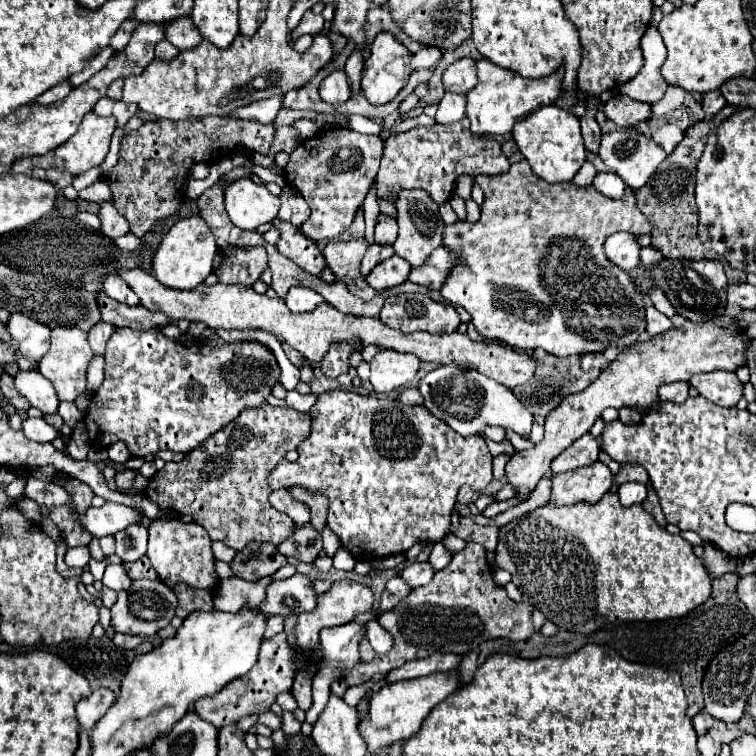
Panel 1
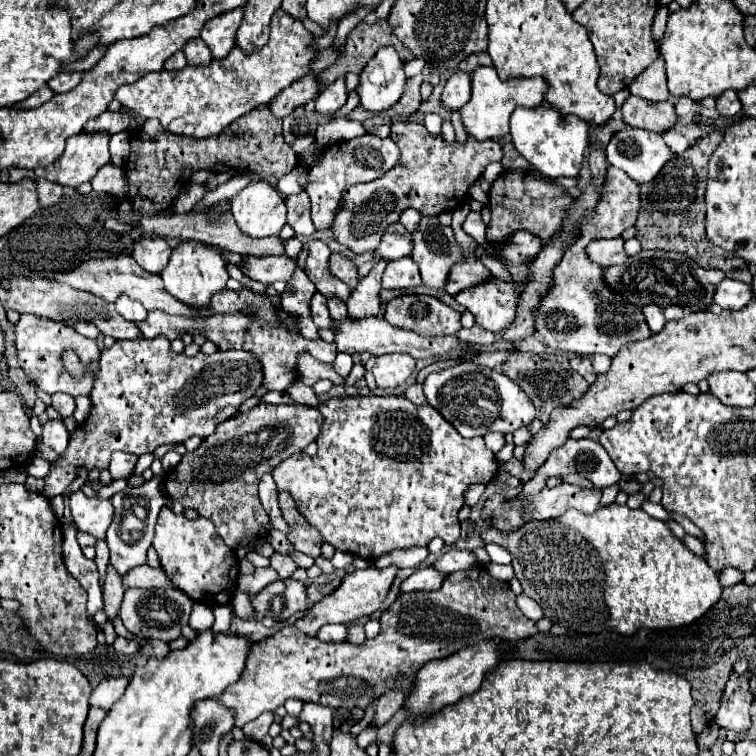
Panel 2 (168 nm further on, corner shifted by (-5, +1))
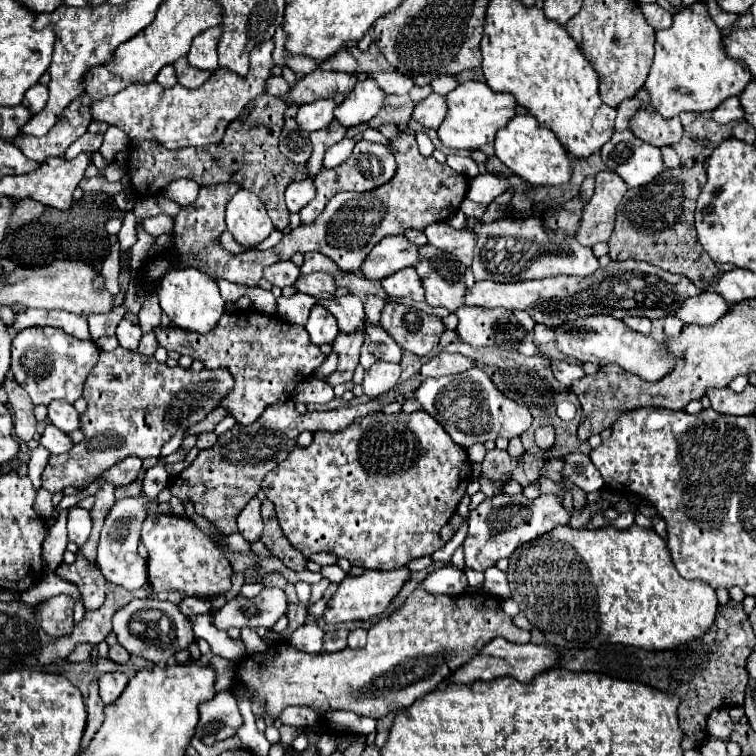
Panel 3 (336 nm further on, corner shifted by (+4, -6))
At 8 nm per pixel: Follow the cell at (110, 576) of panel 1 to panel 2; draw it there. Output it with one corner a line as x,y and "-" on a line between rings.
138,566
136,570
130,570
122,580
124,588
174,588
174,584
170,584
170,578
162,568
150,566

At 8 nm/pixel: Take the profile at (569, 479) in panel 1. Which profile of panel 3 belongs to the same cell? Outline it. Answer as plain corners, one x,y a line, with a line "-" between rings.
501,493
497,497
485,499
469,517
469,533
465,537
465,569
485,571
487,567
495,565
497,559
509,557
513,549
519,545
549,533
557,525
567,525
571,513
563,507
563,501
557,495
539,495
537,499
529,499
523,493
509,495

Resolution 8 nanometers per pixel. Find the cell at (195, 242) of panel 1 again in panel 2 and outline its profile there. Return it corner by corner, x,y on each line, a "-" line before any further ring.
188,240
184,244
180,244
178,248
172,250
170,262
168,266
162,270
162,280
166,290
180,300
182,304
194,308
194,310
202,310
206,306
210,306
210,300
214,294
226,290
226,282
228,282
228,272
226,272
226,262
222,260
220,252
216,248
206,248
200,242

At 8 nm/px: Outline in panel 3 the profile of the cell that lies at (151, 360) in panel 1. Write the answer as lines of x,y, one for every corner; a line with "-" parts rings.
117,347
111,353
101,353
97,365
91,369
83,397
87,401
87,411
81,415
81,431
85,439
81,443
75,443
73,449
65,455
51,455
47,461
47,467
41,475
43,489
49,493
59,493
65,487
85,487
95,477
99,477
103,471
111,469
125,457
159,457
161,447
173,437
173,433
179,427
193,427
195,423
203,421
211,411
219,407
219,403
227,397
227,393
233,389
233,375
229,369
183,369
183,367
169,367
167,363
159,363
153,355
139,355
135,351
127,351
123,347

